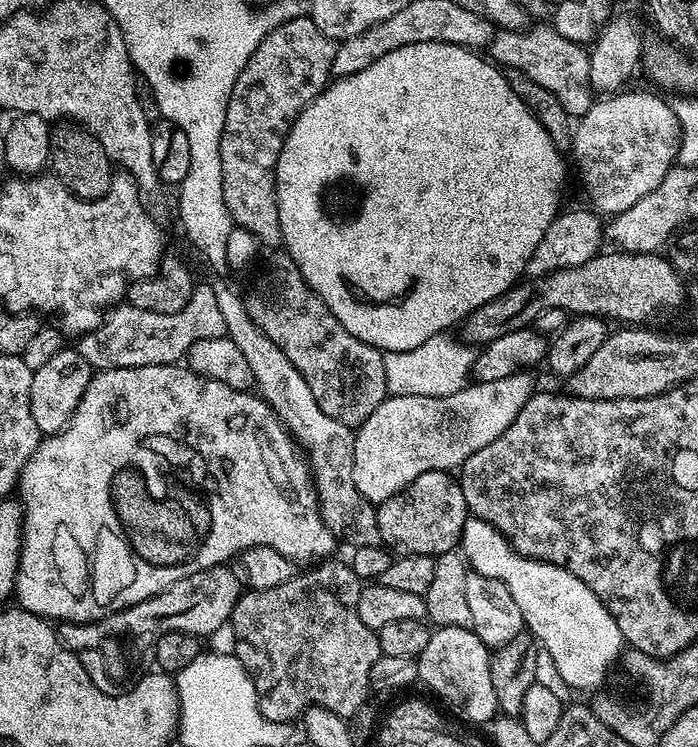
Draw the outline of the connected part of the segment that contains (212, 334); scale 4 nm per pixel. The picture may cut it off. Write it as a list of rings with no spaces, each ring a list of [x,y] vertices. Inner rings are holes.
[[[197,283],[190,302],[178,314],[154,314],[131,306],[117,307],[99,328],[79,337],[78,351],[96,370],[174,364],[187,357],[194,342],[202,338],[218,338],[225,333],[226,318],[222,318],[222,309],[218,306],[217,289]]]

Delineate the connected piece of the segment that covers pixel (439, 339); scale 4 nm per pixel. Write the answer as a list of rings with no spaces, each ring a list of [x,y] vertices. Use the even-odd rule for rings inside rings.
[[[441,334],[422,342],[422,346],[414,346],[414,350],[387,353],[384,365],[391,395],[449,396],[465,388],[473,375],[477,353],[459,339],[450,337]]]

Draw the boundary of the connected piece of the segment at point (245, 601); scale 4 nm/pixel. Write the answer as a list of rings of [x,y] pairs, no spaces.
[[[332,558],[327,562],[317,563],[320,564],[317,568],[312,568],[309,572],[301,571],[299,574],[290,577],[286,582],[282,582],[282,586],[245,591],[232,611],[230,623],[236,635],[235,655],[247,668],[248,673],[252,676],[252,681],[256,684],[256,693],[261,698],[260,709],[266,718],[292,722],[303,713],[305,708],[313,706],[326,708],[334,714],[345,718],[352,718],[355,717],[356,711],[359,708],[363,708],[369,703],[368,696],[370,697],[374,662],[378,662],[378,658],[382,654],[380,650],[380,638],[377,629],[366,626],[366,622],[362,622],[362,618],[358,614],[358,598],[360,597],[360,589],[362,587],[360,577],[356,576],[351,563],[344,561],[343,564],[342,561],[336,559]]]

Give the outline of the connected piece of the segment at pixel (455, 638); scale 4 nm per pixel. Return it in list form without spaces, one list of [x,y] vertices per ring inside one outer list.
[[[436,628],[426,650],[416,660],[419,683],[437,692],[448,704],[453,704],[468,720],[481,726],[496,719],[498,707],[491,682],[490,648],[472,628]]]

